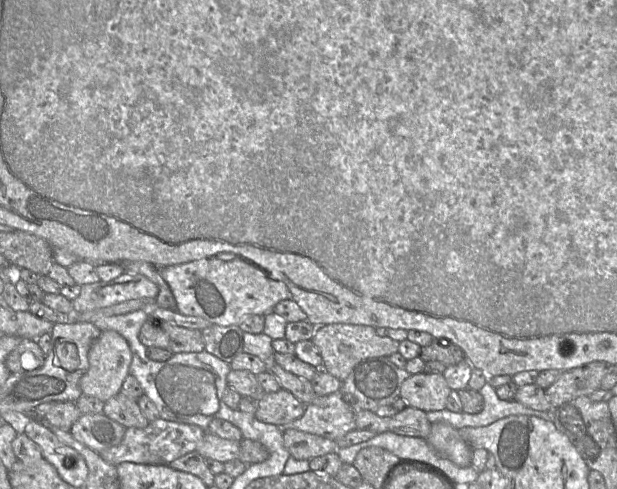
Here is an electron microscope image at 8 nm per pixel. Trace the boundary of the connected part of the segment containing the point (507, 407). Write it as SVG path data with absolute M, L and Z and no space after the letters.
M489 382L479 392L484 398L484 408L481 412L477 414L455 413L444 409L427 412L428 420L431 423L444 422L456 429L463 427L485 427L511 415L532 415L553 422L553 408L549 411L537 411L515 399L510 401L501 400L497 396L495 388Z

